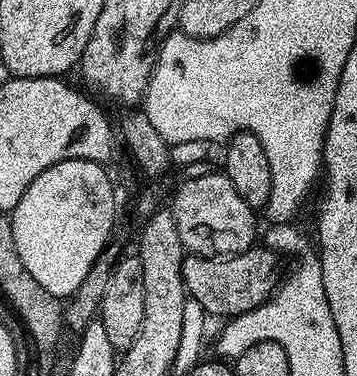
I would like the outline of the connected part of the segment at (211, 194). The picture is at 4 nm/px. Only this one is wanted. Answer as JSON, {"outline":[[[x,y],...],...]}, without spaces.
{"outline":[[[213,170],[210,174],[194,176],[183,182],[185,184],[177,190],[176,197],[172,200],[170,211],[176,219],[180,240],[189,253],[197,256],[223,258],[253,247],[255,240],[252,239],[256,236],[256,220],[252,217],[255,216],[254,210],[250,206],[246,206],[246,202],[242,202],[242,194],[238,194],[238,190],[234,190],[234,182],[230,182],[228,176]]]}

